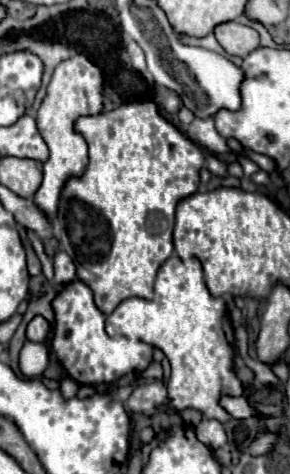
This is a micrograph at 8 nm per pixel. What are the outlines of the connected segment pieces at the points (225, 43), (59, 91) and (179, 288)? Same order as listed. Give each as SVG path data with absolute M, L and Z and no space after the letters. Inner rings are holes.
M236 21L230 23L222 23L214 29L216 39L220 41L220 45L226 49L228 55L236 55L236 57L246 57L250 55L254 49L260 47L260 37L252 27L240 25Z
M76 55L74 59L62 61L56 67L52 81L46 89L48 95L38 109L36 125L38 125L38 131L40 131L42 139L46 141L46 145L50 145L50 157L42 165L44 181L38 189L38 193L34 195L34 201L48 215L56 213L58 197L60 197L60 189L64 187L64 181L70 175L82 175L82 171L88 163L88 147L86 147L84 137L74 131L74 121L80 115L100 113L100 109L102 109L102 83L104 83L102 71L86 55Z
M172 255L156 275L154 299L144 301L132 297L120 303L106 319L106 333L110 337L138 337L140 341L164 351L172 365L168 397L178 411L192 407L204 417L218 419L220 423L230 419L230 413L220 405L222 393L238 393L240 397L244 392L234 373L234 331L224 301L208 293L198 259L180 261Z

